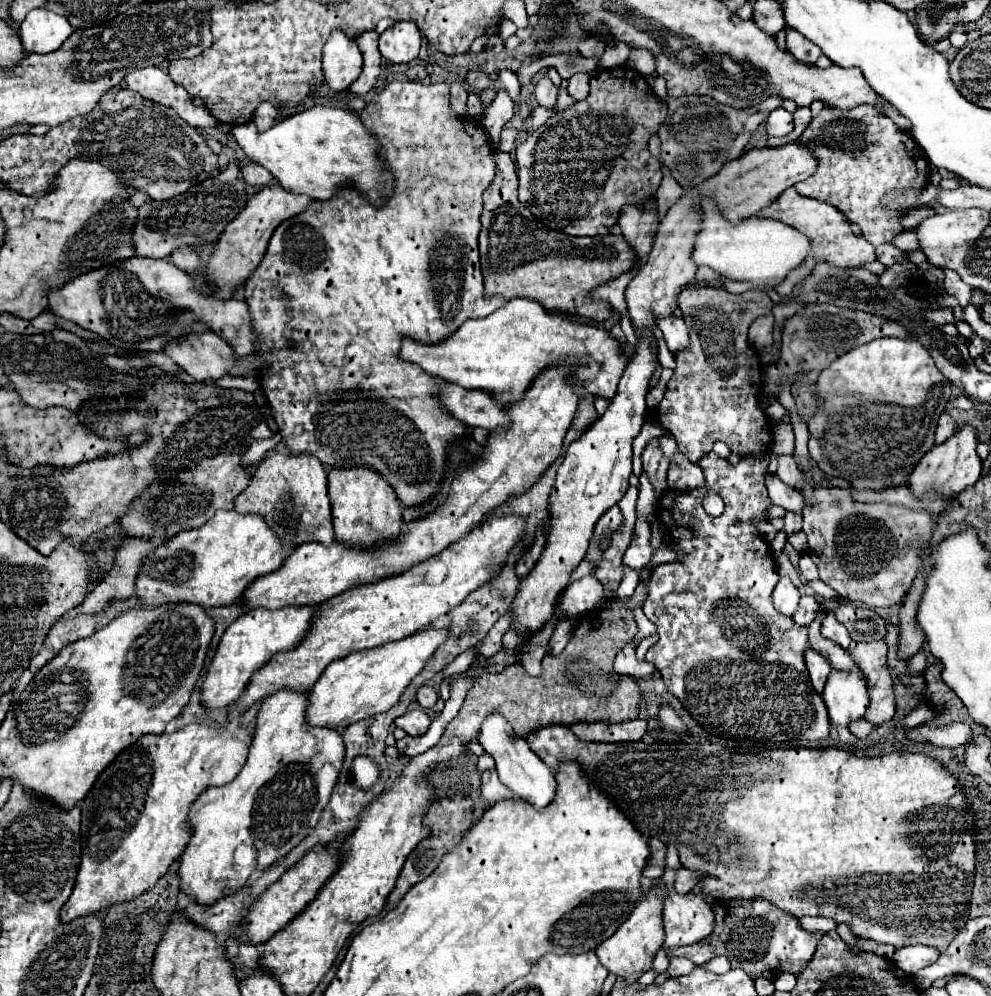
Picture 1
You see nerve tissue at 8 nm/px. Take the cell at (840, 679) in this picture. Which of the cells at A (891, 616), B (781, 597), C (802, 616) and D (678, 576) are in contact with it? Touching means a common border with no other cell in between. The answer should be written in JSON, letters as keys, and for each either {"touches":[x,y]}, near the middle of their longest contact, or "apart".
{"A":"apart","B":"apart","C":"apart","D":{"touches":[827,711]}}

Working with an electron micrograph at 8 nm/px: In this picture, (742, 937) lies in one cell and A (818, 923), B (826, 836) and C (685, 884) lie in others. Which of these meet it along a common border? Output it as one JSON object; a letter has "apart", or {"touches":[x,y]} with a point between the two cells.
{"A":{"touches":[809,930]},"B":{"touches":[769,902]},"C":"apart"}

